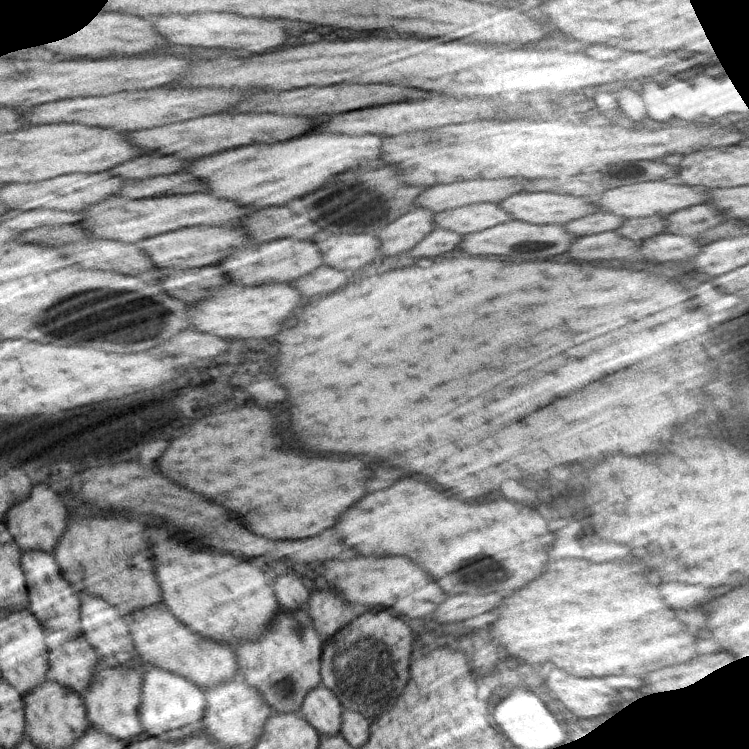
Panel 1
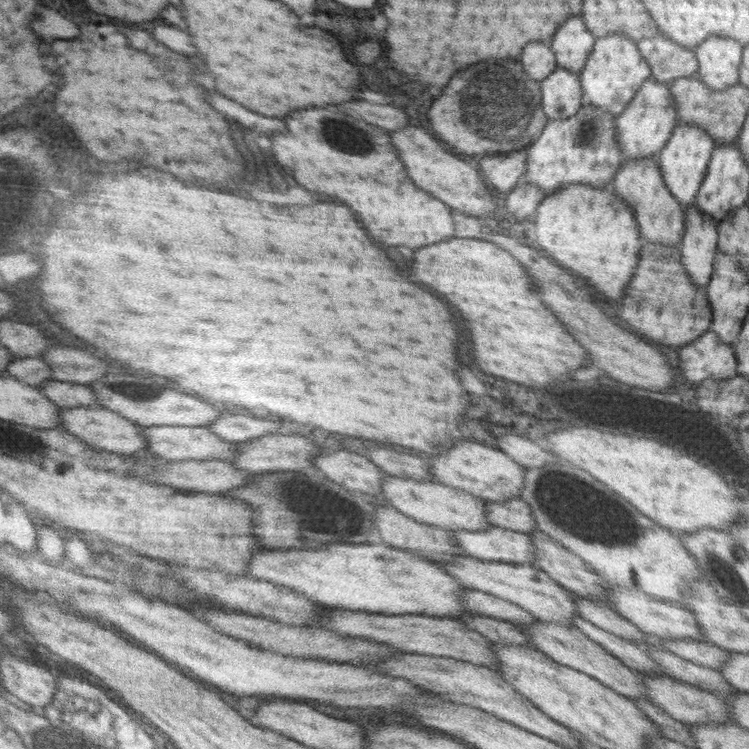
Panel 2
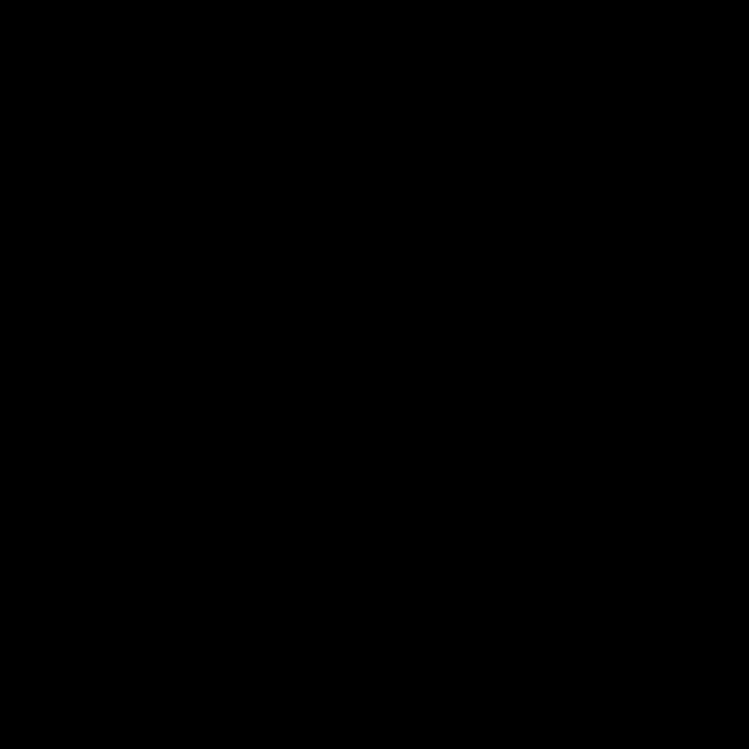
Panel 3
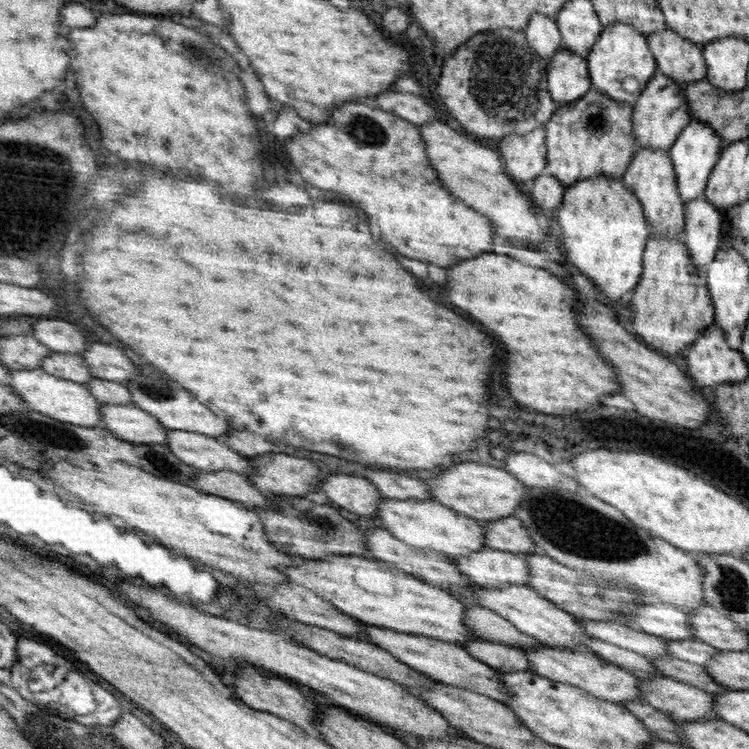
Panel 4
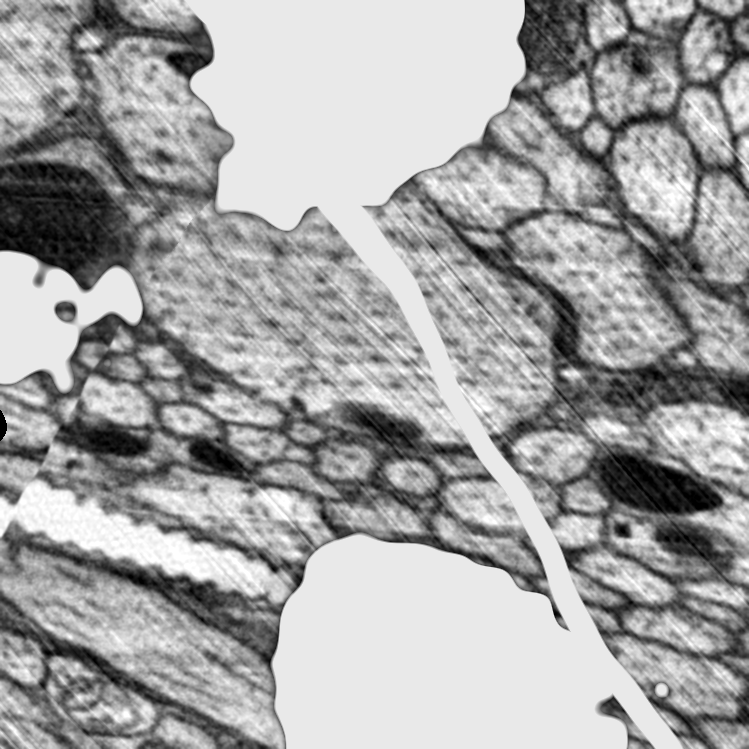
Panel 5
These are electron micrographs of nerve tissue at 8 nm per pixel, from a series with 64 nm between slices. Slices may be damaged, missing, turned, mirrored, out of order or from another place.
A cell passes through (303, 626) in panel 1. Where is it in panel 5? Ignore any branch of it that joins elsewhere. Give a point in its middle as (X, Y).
(642, 77)

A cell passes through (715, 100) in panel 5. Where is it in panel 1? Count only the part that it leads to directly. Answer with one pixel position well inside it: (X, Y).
(161, 641)

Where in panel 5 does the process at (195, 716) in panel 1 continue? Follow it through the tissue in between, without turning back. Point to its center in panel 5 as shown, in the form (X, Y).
(742, 89)

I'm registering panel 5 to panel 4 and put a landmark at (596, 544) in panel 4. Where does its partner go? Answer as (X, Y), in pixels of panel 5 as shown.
(660, 498)

